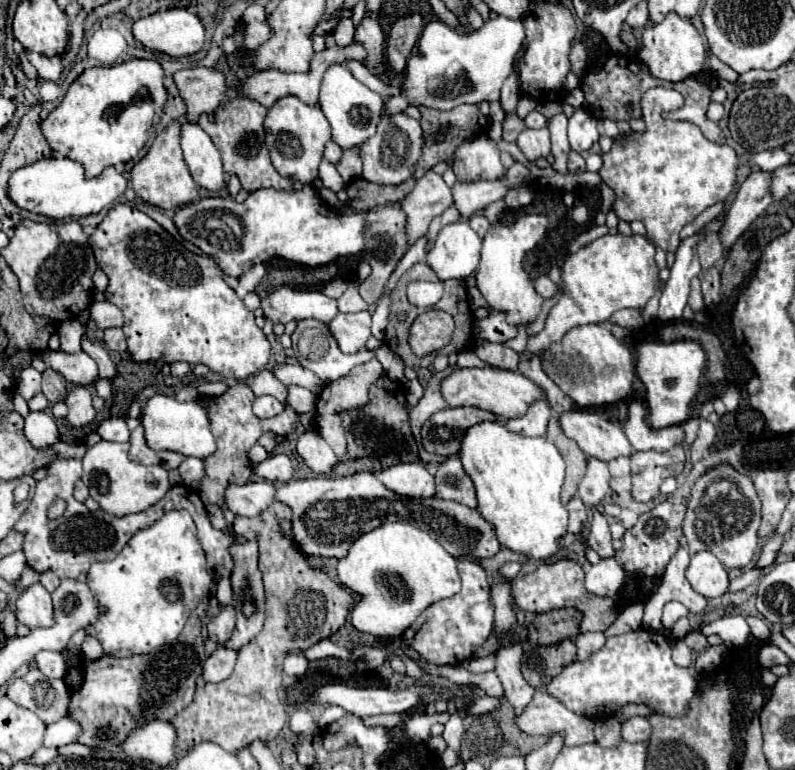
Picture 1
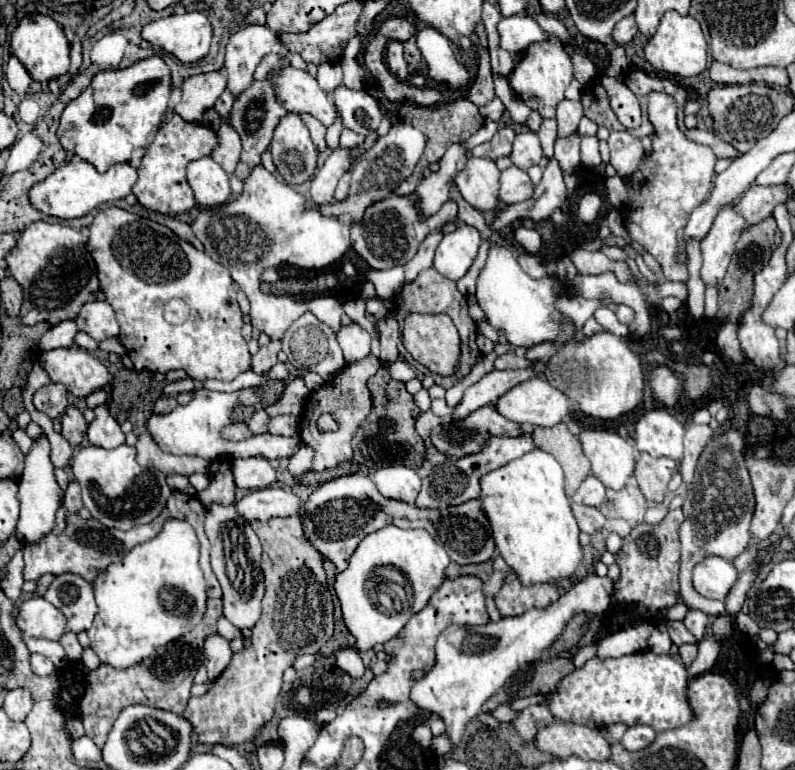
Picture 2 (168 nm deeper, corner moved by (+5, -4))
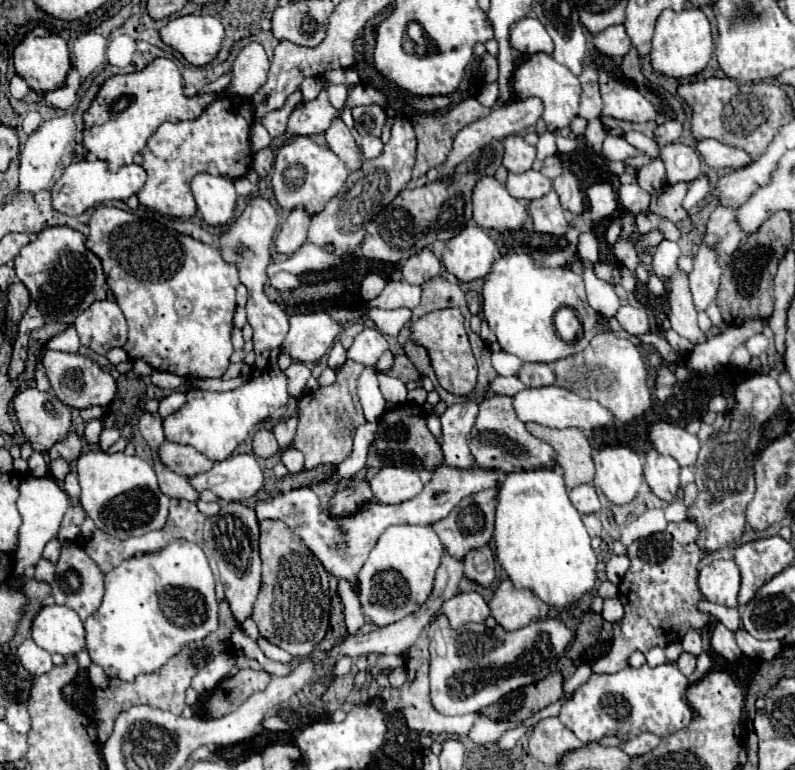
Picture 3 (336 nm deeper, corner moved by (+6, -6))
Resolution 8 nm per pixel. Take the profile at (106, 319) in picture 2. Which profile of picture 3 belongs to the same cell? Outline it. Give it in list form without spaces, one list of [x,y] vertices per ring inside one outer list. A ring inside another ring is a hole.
[[[95,301],[75,319],[81,345],[105,355],[111,347],[123,347],[127,341],[127,323],[115,301]]]

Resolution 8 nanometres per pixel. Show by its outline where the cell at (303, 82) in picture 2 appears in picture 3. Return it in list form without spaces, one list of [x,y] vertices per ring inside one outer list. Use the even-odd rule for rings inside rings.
[[[341,117],[333,119],[333,123],[325,131],[325,141],[327,141],[327,147],[347,165],[347,169],[355,171],[355,169],[361,167],[363,155],[359,151],[359,145],[355,143],[351,131],[341,121]]]

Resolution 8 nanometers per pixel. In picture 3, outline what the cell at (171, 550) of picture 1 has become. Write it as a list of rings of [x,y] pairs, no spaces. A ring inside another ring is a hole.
[[[175,539],[159,551],[129,557],[105,575],[103,603],[85,621],[91,661],[121,681],[157,671],[187,643],[215,631],[217,609],[213,573],[199,545]]]

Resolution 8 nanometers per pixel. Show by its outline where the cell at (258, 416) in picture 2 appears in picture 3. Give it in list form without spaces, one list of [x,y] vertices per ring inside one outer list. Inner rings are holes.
[[[259,429],[255,435],[253,435],[253,453],[267,459],[271,455],[275,455],[279,451],[277,447],[277,441],[275,441],[275,435],[269,431],[269,429]]]

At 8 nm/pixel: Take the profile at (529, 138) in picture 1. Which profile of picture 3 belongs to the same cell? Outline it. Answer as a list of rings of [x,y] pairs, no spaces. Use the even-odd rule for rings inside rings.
[[[521,135],[505,137],[503,145],[505,145],[503,165],[507,167],[507,171],[523,173],[523,171],[531,169],[533,161],[535,161],[535,155],[537,155],[537,149],[533,145],[525,143],[525,139]]]

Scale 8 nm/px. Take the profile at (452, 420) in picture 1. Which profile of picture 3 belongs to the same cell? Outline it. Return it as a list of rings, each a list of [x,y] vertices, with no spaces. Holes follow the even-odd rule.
[[[503,395],[487,397],[479,405],[479,415],[475,421],[475,433],[467,437],[471,455],[475,457],[475,463],[479,467],[499,467],[503,473],[507,471],[523,471],[523,467],[551,467],[555,463],[553,449],[535,439],[525,425],[515,417],[515,411],[511,407],[513,399]]]

